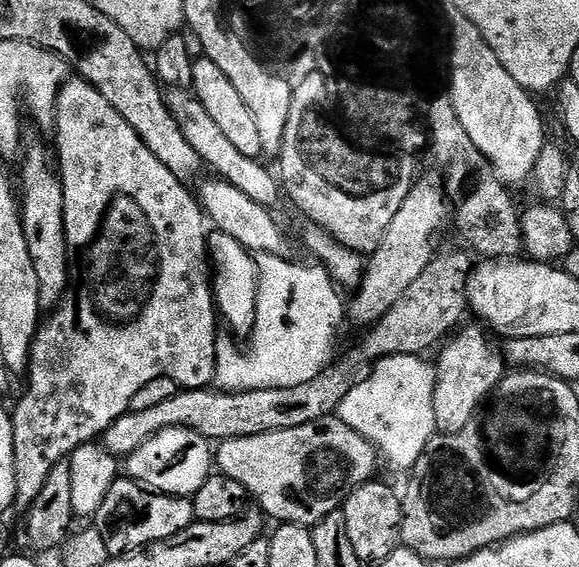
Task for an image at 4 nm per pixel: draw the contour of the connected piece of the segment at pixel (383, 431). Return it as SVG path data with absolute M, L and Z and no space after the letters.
M386 356L384 360L374 361L373 367L366 373L365 383L361 388L361 393L363 392L363 417L357 420L359 433L369 443L375 445L385 464L391 468L396 468L403 474L410 473L411 469L415 467L417 458L421 458L425 446L437 432L433 418L435 368L432 365L427 365L425 361L426 359L418 356Z

